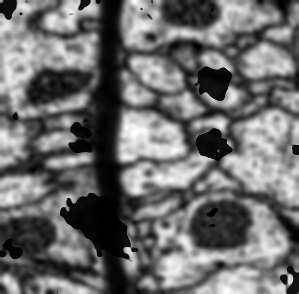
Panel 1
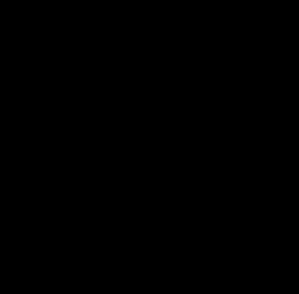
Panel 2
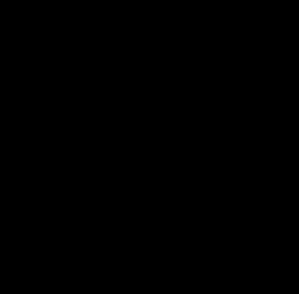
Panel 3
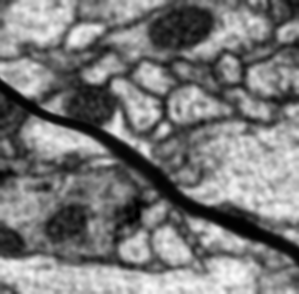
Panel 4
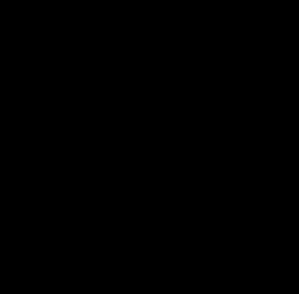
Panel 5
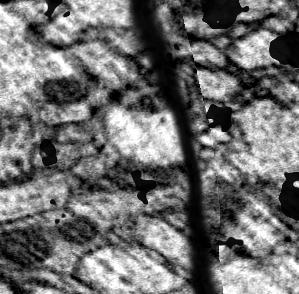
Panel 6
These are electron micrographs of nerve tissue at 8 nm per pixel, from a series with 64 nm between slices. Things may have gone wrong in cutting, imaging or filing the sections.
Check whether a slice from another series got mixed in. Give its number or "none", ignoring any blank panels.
none

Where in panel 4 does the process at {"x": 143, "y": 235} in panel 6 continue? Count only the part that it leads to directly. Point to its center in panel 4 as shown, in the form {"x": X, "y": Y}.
{"x": 171, "y": 250}

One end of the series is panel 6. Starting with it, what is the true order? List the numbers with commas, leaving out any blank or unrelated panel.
6, 1, 4

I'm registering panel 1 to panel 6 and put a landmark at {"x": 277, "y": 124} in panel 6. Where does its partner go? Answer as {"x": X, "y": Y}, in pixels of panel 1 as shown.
{"x": 288, "y": 134}

